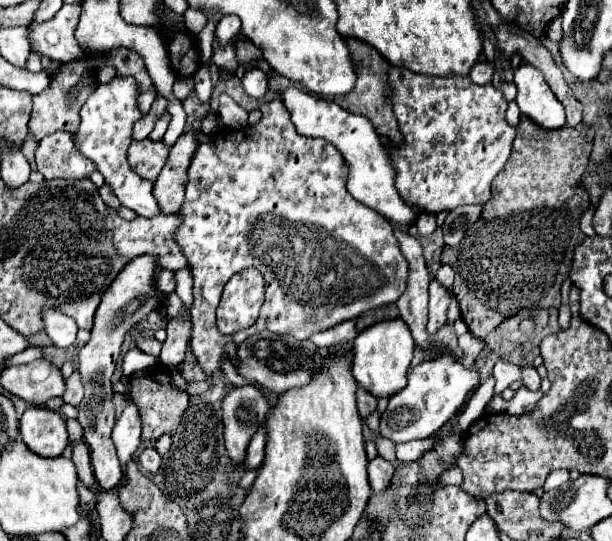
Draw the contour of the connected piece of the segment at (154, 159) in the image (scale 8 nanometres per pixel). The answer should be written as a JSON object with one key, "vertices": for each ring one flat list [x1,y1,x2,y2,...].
{"vertices":[[133,141,129,145,127,161,129,167,143,179,147,181,157,181,163,165,169,159,169,149,171,145,165,145,165,141]]}

